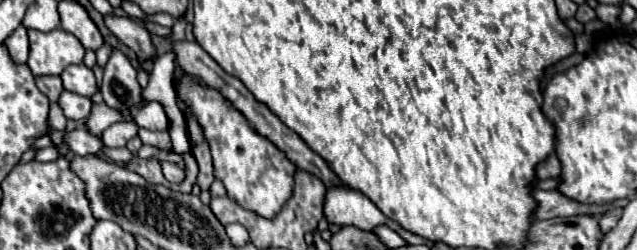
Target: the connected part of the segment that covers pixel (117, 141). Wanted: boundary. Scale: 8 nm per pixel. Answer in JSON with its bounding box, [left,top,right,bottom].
[101,123,137,147]

